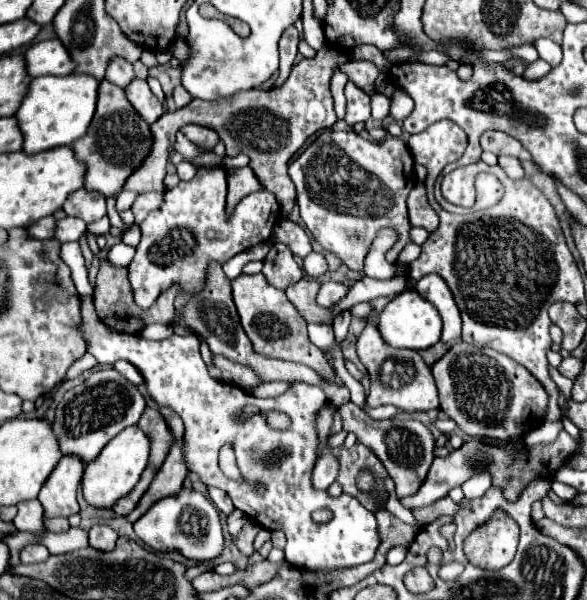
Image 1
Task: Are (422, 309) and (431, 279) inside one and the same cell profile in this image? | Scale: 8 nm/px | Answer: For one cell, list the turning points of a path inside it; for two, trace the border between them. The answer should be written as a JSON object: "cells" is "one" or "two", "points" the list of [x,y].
{"cells":"two","points":[[415,289],[422,298],[429,300],[440,313],[443,322],[441,341]]}

